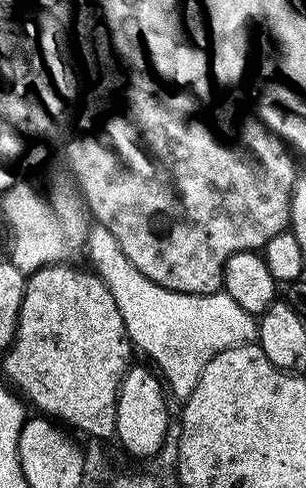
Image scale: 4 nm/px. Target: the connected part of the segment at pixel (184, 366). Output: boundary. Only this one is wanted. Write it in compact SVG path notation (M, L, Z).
M90 228L88 257L93 263L92 272L100 277L107 291L111 291L115 307L119 307L119 315L123 315L130 342L136 348L138 345L150 357L148 360L163 378L168 392L172 396L174 393L178 399L189 397L191 391L195 391L199 379L206 376L208 369L205 368L213 365L215 355L257 340L258 318L243 311L243 307L239 307L231 295L223 291L191 295L159 287L159 283L147 279L147 275L143 275L135 263L127 259L127 255L123 255L115 235L103 228Z

